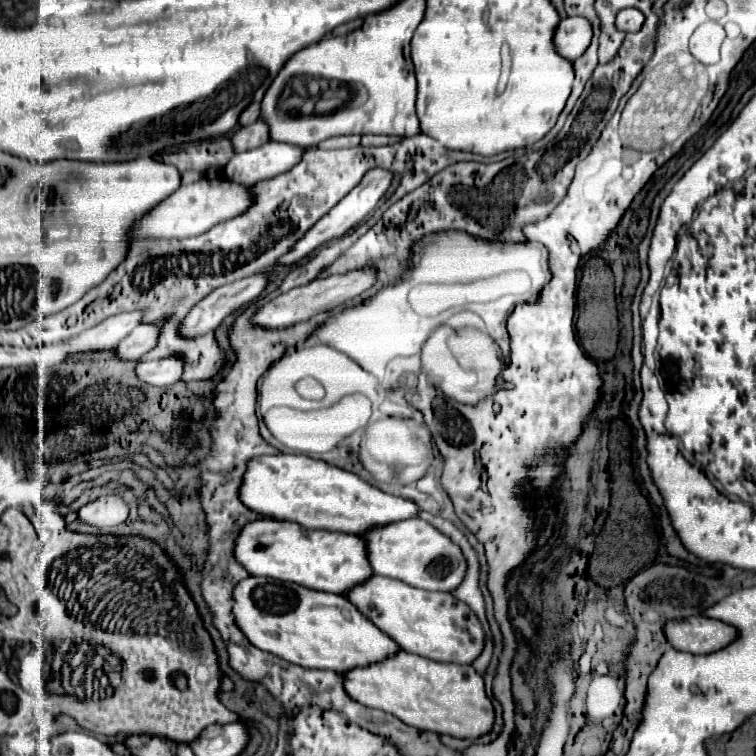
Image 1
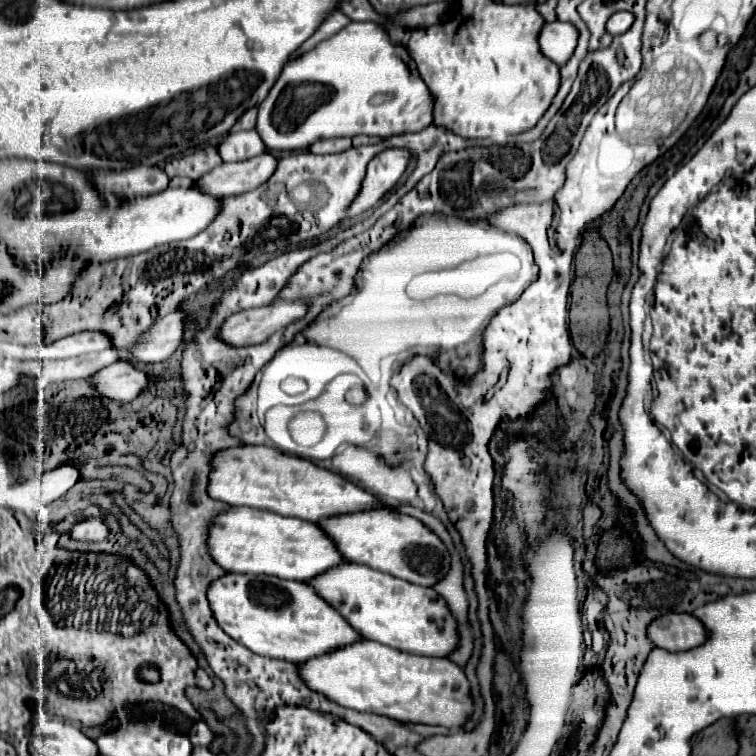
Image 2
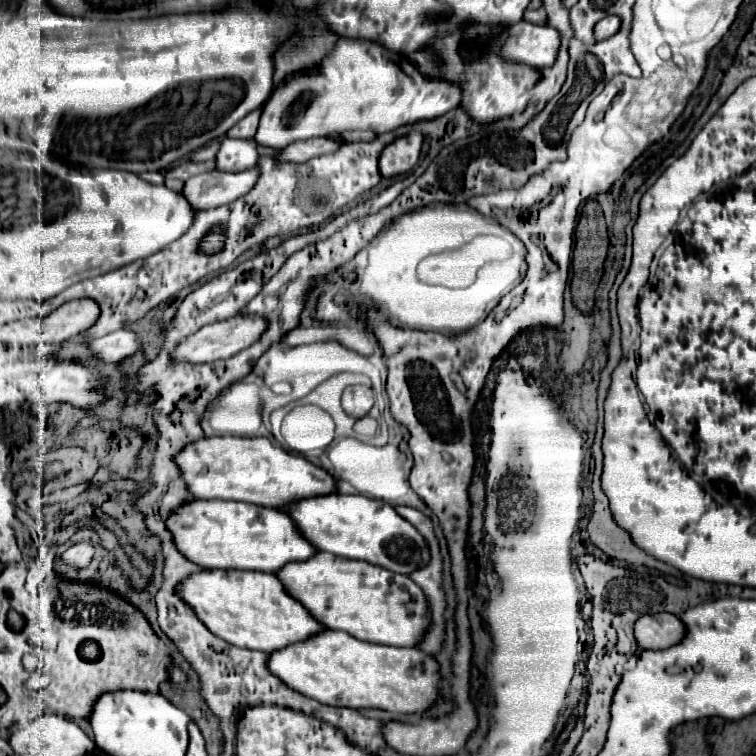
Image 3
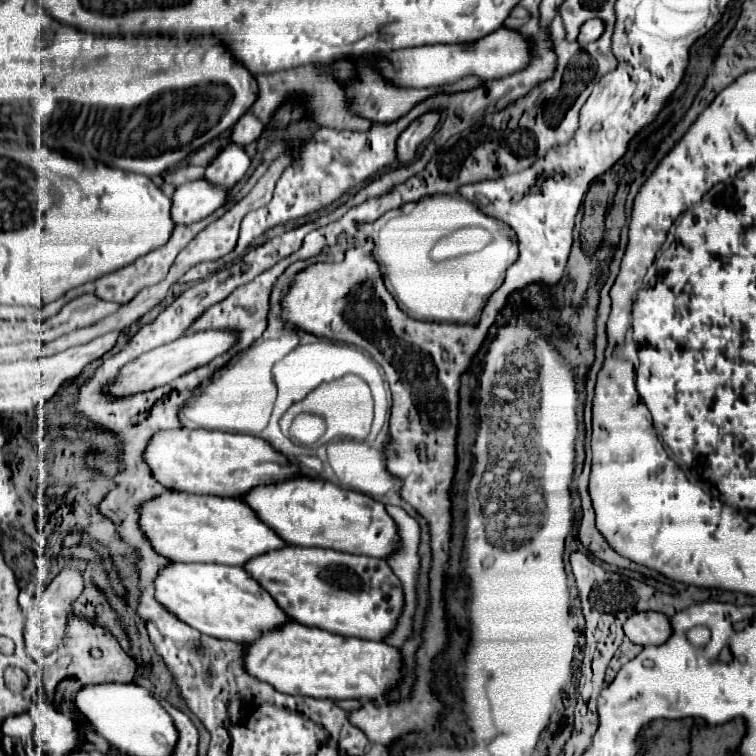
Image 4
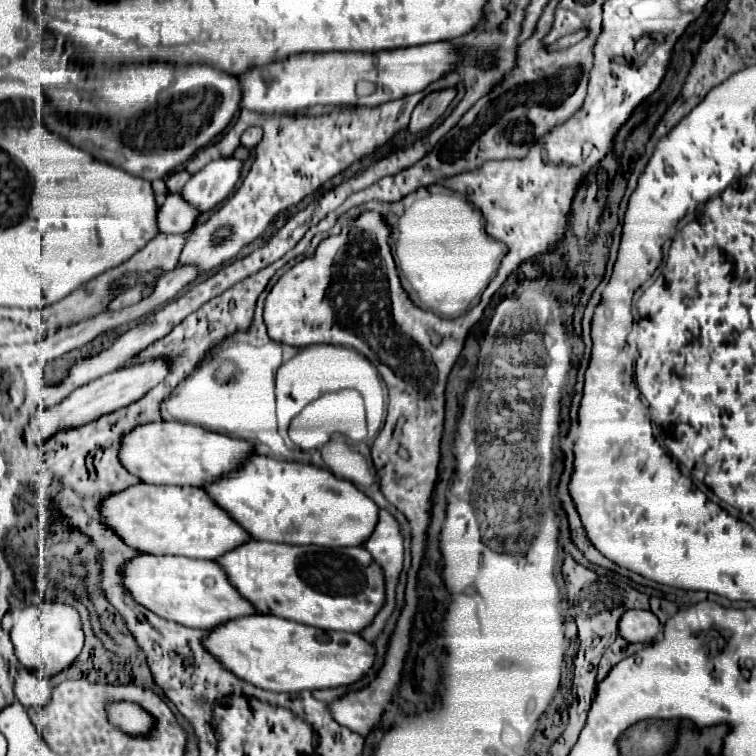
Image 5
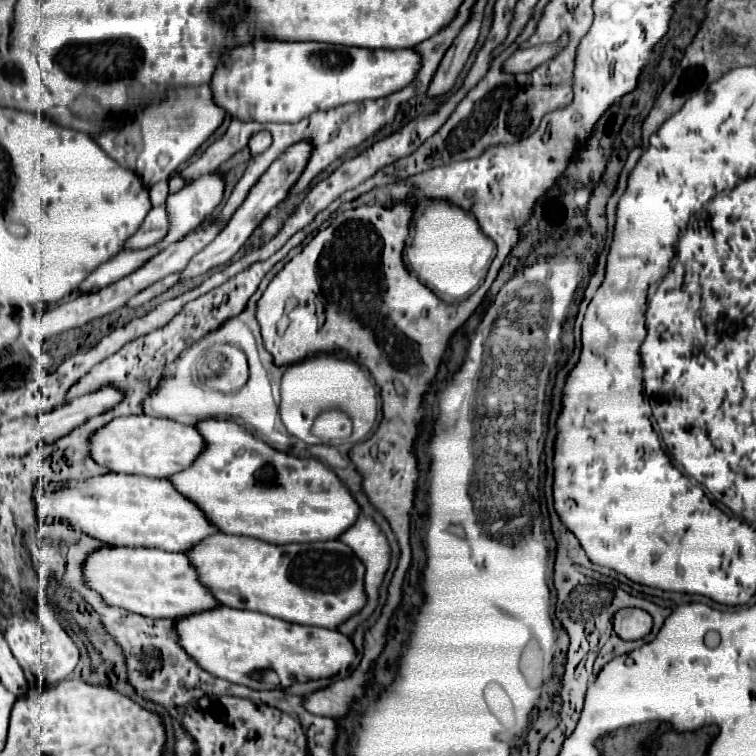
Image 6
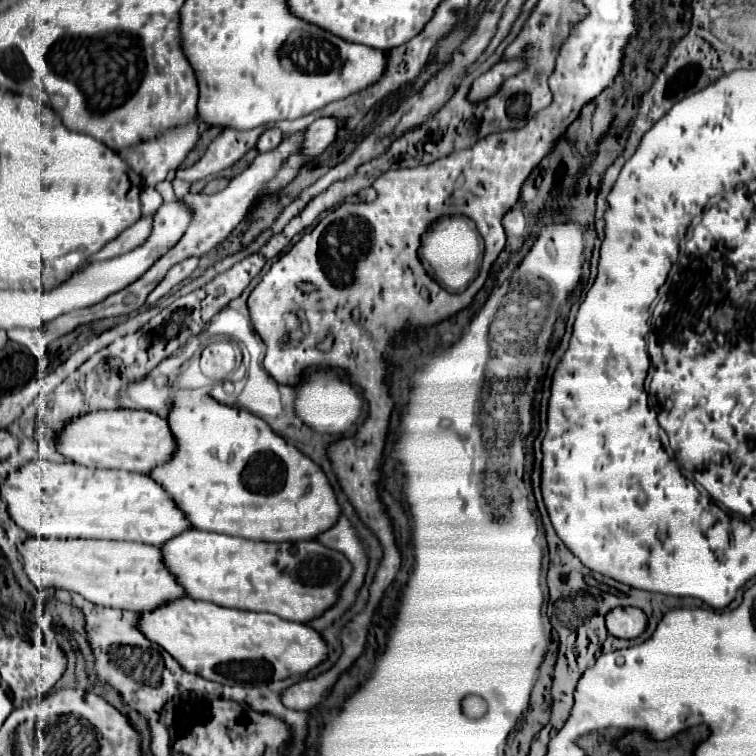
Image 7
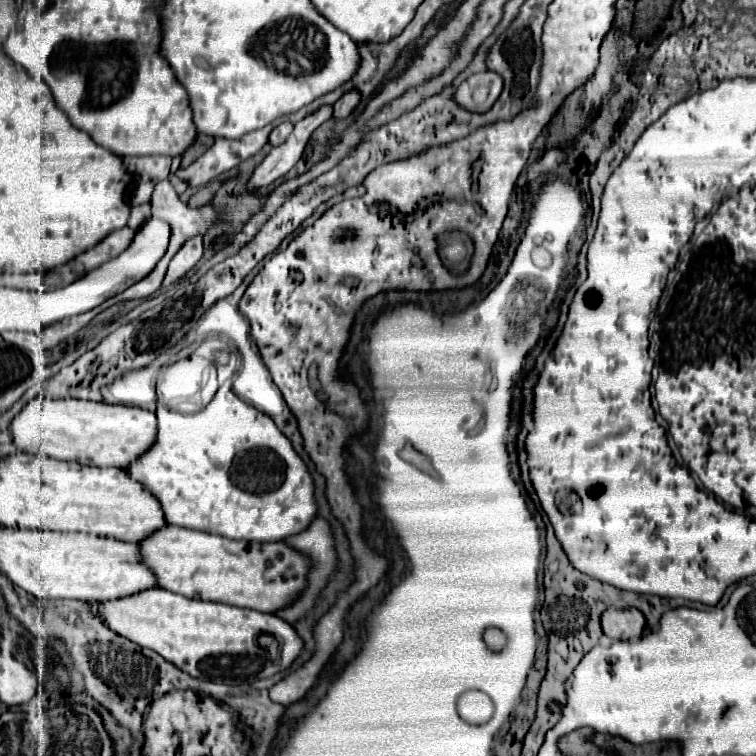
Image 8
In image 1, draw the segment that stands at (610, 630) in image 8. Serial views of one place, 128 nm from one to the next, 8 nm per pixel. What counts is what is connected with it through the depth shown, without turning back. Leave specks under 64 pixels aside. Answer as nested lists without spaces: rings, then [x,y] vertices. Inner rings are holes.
[[[688,616],[682,620],[670,620],[664,626],[668,642],[682,652],[712,654],[726,648],[730,640],[736,640],[738,632],[730,624],[712,620],[706,616]]]

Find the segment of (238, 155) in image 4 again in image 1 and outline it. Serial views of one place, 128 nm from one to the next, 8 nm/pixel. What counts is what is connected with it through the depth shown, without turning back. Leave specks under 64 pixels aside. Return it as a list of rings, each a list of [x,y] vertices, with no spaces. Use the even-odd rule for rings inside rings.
[[[258,118],[254,124],[250,126],[244,126],[244,128],[238,128],[234,134],[232,134],[232,144],[234,144],[234,150],[236,152],[244,152],[244,150],[252,150],[256,146],[262,146],[264,142],[270,140],[270,128],[268,124]]]

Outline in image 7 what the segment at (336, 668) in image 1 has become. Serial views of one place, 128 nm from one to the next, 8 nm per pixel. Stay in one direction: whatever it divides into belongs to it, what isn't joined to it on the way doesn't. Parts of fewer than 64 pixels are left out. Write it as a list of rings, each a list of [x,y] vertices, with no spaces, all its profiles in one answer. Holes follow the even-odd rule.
[[[30,538],[20,546],[24,570],[30,580],[46,590],[48,586],[78,592],[86,600],[132,612],[152,612],[168,600],[182,600],[186,590],[176,576],[166,568],[162,550],[140,542],[112,542],[112,540],[58,540],[58,538]]]

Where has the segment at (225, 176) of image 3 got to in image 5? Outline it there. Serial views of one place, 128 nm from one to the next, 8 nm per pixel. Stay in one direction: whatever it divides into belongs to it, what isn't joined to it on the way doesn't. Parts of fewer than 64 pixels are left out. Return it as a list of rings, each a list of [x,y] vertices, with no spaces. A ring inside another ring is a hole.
[[[168,194],[166,202],[158,210],[158,228],[164,234],[180,234],[194,228],[200,216],[198,208],[192,208],[180,194]]]

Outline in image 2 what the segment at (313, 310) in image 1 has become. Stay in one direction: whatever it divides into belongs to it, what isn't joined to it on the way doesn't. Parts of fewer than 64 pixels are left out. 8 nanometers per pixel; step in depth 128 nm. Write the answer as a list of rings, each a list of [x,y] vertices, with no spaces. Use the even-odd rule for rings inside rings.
[[[274,300],[268,306],[244,310],[226,318],[222,340],[232,346],[250,346],[268,340],[274,332],[302,320],[310,308],[308,300]]]

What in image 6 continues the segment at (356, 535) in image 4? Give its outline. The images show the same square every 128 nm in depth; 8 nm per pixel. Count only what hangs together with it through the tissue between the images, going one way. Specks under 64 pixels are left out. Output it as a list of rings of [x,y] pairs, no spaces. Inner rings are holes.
[[[202,420],[198,424],[200,434],[206,440],[206,450],[200,454],[196,464],[178,472],[170,478],[176,490],[188,500],[204,508],[206,516],[224,532],[260,538],[272,544],[290,544],[290,542],[326,542],[338,540],[348,528],[352,528],[360,516],[360,504],[344,482],[326,468],[316,458],[296,458],[284,452],[278,452],[252,436],[248,430],[234,422],[222,420]]]

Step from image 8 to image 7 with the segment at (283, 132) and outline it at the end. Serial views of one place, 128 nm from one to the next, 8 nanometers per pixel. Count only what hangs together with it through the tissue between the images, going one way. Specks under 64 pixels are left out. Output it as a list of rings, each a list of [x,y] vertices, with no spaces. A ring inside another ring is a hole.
[[[270,128],[270,130],[266,130],[266,132],[258,138],[256,150],[258,150],[258,152],[268,152],[268,150],[276,148],[280,142],[282,142],[282,132],[280,132],[278,128]]]

